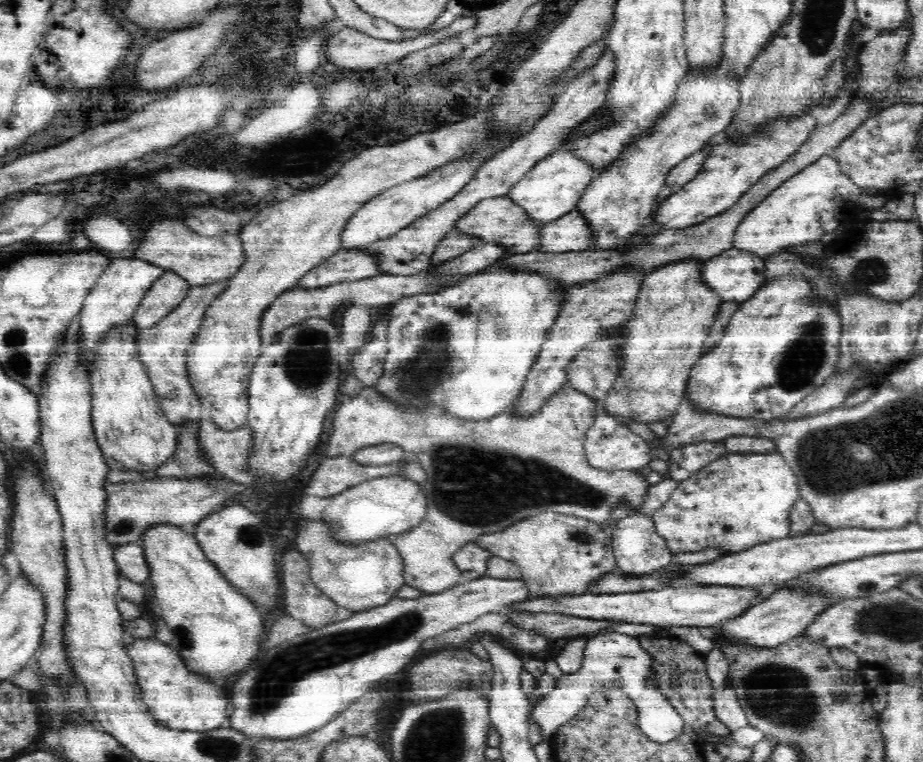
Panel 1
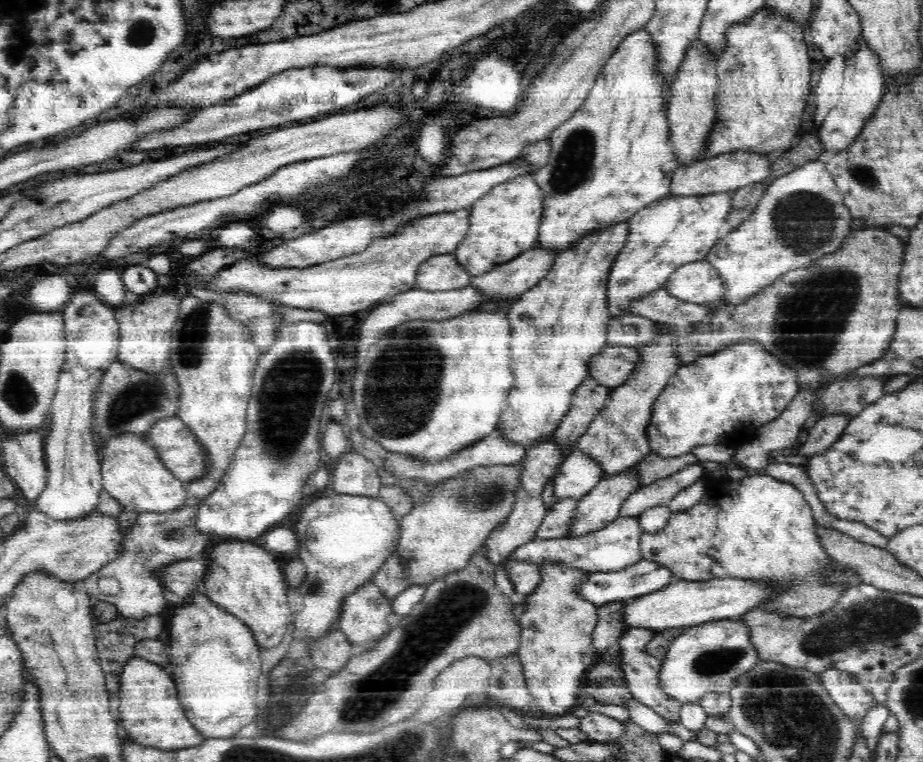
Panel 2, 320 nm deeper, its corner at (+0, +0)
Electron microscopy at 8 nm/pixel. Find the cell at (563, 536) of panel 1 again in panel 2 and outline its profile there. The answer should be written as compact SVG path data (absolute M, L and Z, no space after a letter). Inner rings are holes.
M561 562L538 564L541 580L538 588L524 596L527 604L518 616L522 626L521 647L514 652L522 663L525 683L536 699L532 714L540 717L571 715L582 692L582 676L594 660L593 633L598 608L581 596L581 586L589 582L589 570L574 569Z

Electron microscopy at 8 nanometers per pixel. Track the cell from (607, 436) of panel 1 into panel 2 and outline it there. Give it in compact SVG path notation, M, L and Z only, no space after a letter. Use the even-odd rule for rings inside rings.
M574 448L566 456L559 473L555 476L553 484L555 502L564 500L564 498L584 496L602 478L599 462L588 458L577 448Z

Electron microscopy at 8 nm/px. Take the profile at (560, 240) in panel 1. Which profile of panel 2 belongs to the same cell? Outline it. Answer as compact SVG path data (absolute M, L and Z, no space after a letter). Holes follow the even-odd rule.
M536 245L526 252L522 252L518 256L512 258L508 262L501 264L500 267L493 271L475 276L471 279L471 285L479 290L483 301L478 303L473 310L479 312L498 312L498 310L506 311L506 308L501 308L504 300L512 300L516 296L521 296L521 293L534 288L547 274L550 267L554 264L558 256L558 251L553 247L542 247Z

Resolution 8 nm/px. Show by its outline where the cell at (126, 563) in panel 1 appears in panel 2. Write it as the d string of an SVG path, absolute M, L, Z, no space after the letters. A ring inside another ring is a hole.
M190 558L161 568L156 576L171 597L182 599L186 598L196 585L201 588L206 568L204 562Z

